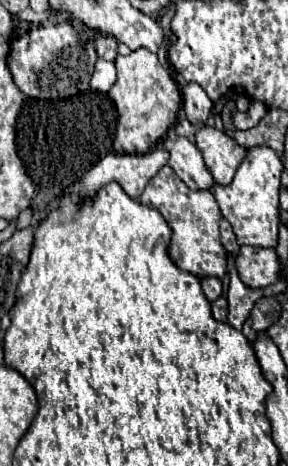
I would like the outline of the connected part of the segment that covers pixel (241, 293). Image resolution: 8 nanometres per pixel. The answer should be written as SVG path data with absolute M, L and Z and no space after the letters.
M230 260L230 288L228 288L228 324L234 326L236 330L242 330L242 324L246 322L254 302L264 294L264 290L252 290L242 284L238 278L236 266Z

